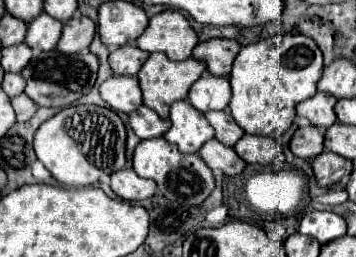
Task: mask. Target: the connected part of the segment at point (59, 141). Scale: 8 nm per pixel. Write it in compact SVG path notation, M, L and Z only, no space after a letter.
M77 104L77 106L63 108L53 118L45 120L35 132L33 146L35 146L37 158L45 164L45 168L51 172L51 176L57 182L61 182L63 186L71 186L71 188L83 188L83 186L91 186L99 182L103 176L109 176L125 166L125 138L127 138L125 126L113 110L91 106L91 104Z

